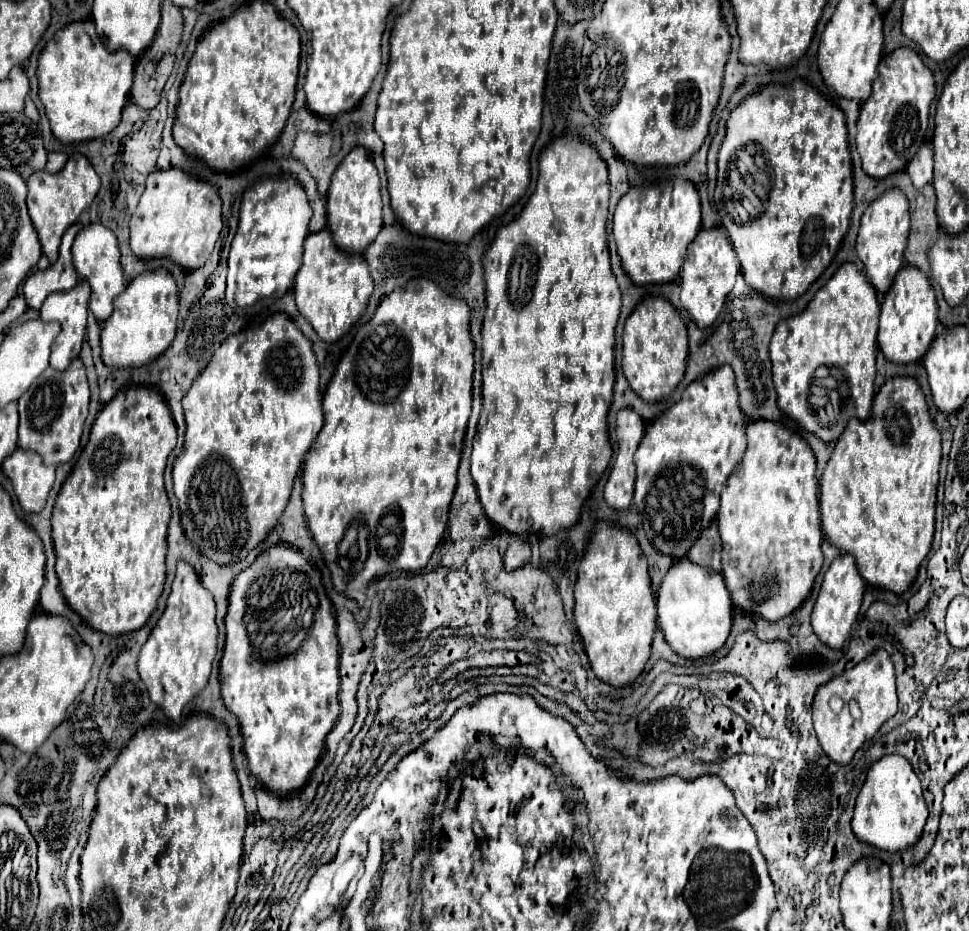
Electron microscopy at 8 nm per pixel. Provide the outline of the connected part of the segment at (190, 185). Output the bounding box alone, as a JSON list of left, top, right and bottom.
[129,169,221,271]

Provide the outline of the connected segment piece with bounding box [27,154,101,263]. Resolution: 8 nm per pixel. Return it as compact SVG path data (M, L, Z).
M76 154L69 158L61 173L47 173L47 171L33 173L27 181L27 187L29 187L27 207L29 207L33 225L39 233L43 253L49 257L49 263L55 263L55 259L59 255L61 235L65 233L67 227L77 223L83 209L87 209L93 203L93 199L101 187L101 179L89 161L83 155Z

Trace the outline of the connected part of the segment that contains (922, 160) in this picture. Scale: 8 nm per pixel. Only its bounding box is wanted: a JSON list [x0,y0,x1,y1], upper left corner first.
[907,145,933,187]

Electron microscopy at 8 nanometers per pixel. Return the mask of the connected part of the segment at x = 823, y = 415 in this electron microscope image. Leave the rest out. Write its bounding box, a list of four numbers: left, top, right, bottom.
[769,263,881,443]

